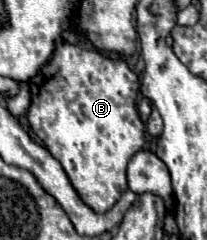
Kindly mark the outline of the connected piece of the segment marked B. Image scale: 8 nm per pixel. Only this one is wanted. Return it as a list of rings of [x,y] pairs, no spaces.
[[[60,38],[50,62],[28,84],[32,92],[32,102],[28,108],[32,132],[62,164],[82,202],[98,214],[108,212],[128,190],[128,160],[144,146],[144,124],[136,110],[136,98],[140,90],[136,74],[122,60],[110,60],[96,50],[84,50]]]

